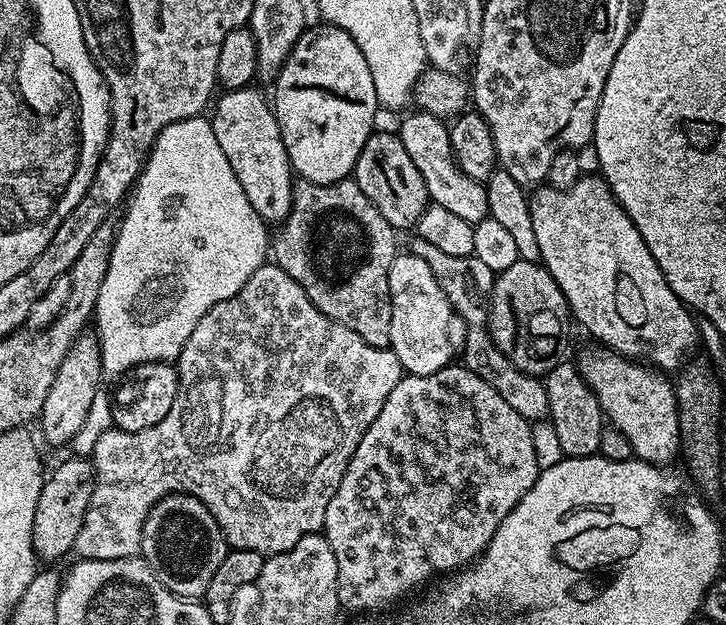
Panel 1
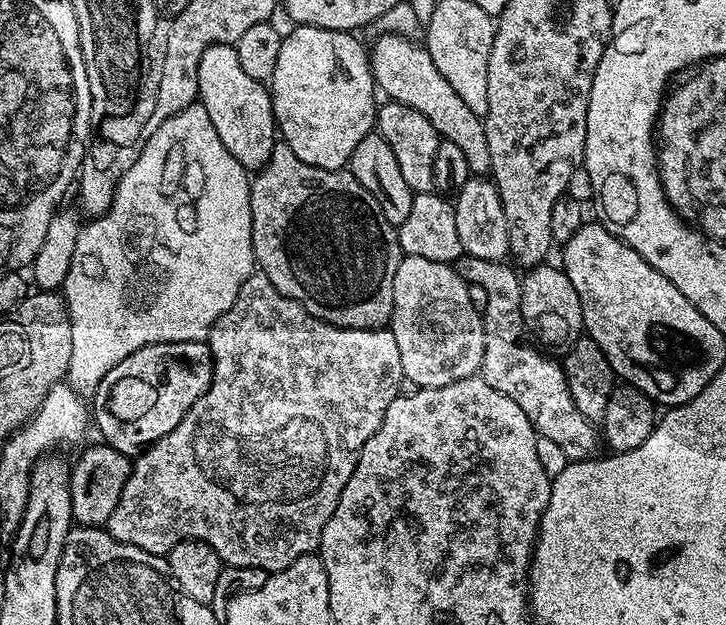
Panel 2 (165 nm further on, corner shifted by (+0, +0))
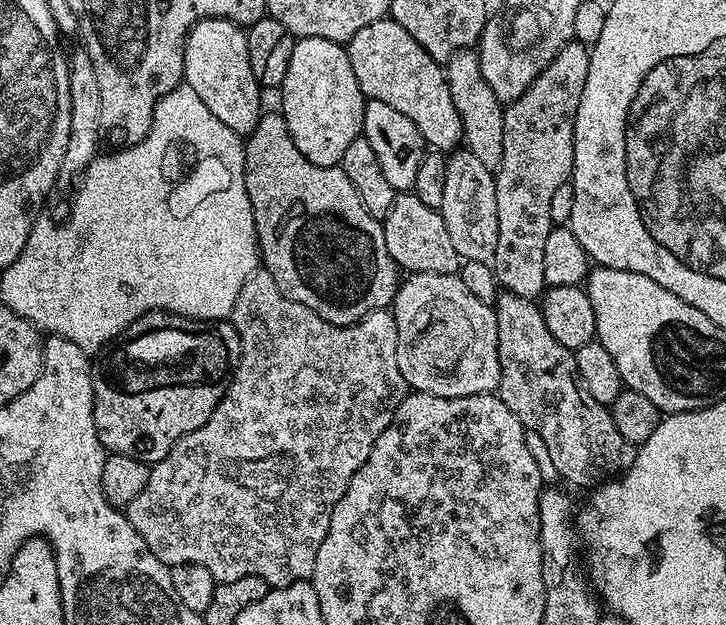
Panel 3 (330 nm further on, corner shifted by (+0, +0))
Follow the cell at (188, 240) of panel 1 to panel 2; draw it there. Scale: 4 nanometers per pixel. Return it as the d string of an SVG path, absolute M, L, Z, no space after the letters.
M197 102L186 106L186 110L182 110L170 118L166 118L166 122L162 122L162 126L158 126L158 130L154 130L154 134L146 142L142 154L138 154L138 162L134 162L134 166L130 166L130 170L126 170L126 174L122 174L122 178L118 182L118 190L112 199L110 210L106 214L89 219L80 229L80 233L76 239L76 245L74 246L74 262L70 266L70 274L66 274L66 282L62 289L64 304L68 307L68 317L70 318L70 366L68 367L68 375L66 377L67 384L72 387L79 396L92 398L95 397L102 378L106 378L106 374L110 374L110 370L114 370L114 366L118 366L118 362L122 362L122 358L130 358L130 354L134 354L134 350L142 350L142 346L165 344L166 342L207 341L214 322L218 322L218 318L222 318L222 314L226 314L226 310L230 310L230 306L234 306L234 302L240 296L240 291L246 282L246 278L252 276L255 268L256 255L252 249L252 211L250 210L249 169L244 168L242 162L238 162L238 158L234 158L234 154L230 154L230 150L226 150L226 146L222 146L222 138L218 138L218 130L214 130L214 122L210 122L210 114L206 114L203 104Z

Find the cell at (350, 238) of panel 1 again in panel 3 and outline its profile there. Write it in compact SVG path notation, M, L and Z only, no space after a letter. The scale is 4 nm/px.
M265 111L261 115L258 126L254 126L252 133L244 140L244 173L246 174L246 194L250 198L250 206L254 214L256 246L260 250L262 266L271 274L274 282L278 282L278 290L282 290L282 294L286 298L290 298L294 302L302 302L310 310L314 310L314 314L318 314L328 323L343 325L356 324L371 312L387 309L391 305L398 287L398 279L396 280L398 269L390 258L390 250L386 250L383 223L374 214L370 214L370 210L366 210L366 206L362 206L362 198L358 198L358 190L354 190L350 178L346 178L346 174L339 166L335 168L314 166L314 162L310 162L310 158L302 155L298 146L294 146L294 138L290 138L290 130L279 111Z

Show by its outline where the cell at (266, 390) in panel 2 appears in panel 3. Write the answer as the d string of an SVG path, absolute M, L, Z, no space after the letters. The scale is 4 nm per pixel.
M263 266L257 267L250 278L246 278L242 290L238 290L238 302L234 302L230 322L236 327L240 339L240 361L232 373L231 386L218 402L214 414L210 414L201 428L183 436L170 450L170 454L166 454L166 458L149 467L146 487L142 489L142 494L138 494L138 498L134 498L134 502L128 504L126 515L134 530L142 534L142 542L146 542L148 549L163 564L206 566L206 570L210 570L217 582L234 582L234 578L261 576L272 588L285 588L311 577L314 558L318 558L318 546L322 546L322 538L326 538L326 530L330 530L334 506L338 506L342 494L346 494L350 478L354 478L356 471L366 462L374 442L393 420L398 406L408 393L405 379L398 369L397 323L387 309L371 312L356 324L328 323L302 302L286 298L282 290L278 290L278 282L274 282L274 278Z

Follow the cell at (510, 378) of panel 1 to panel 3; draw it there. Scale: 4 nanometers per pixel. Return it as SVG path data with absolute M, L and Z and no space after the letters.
M501 291L494 307L498 322L499 398L514 410L527 431L542 434L559 479L565 485L577 484L588 490L623 473L634 462L637 445L618 434L611 411L585 392L575 351L562 346L550 334L541 305Z

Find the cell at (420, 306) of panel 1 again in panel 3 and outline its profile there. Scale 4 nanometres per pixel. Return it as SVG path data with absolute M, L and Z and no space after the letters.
M413 272L407 277L408 281L401 283L396 290L396 296L390 305L390 311L397 323L397 356L398 369L402 372L407 387L414 392L425 392L434 394L442 398L462 398L463 396L473 396L483 392L495 393L500 386L500 359L498 358L498 322L496 321L496 309L491 304L474 298L470 290L466 290L466 285L460 281L459 275L450 274L422 274Z

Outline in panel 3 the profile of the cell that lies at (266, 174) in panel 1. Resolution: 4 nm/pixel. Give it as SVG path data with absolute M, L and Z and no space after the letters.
M200 20L188 29L188 38L184 41L184 78L206 102L206 106L218 118L226 122L241 138L246 138L258 126L262 115L260 108L260 83L250 70L250 50L245 29L232 20Z

